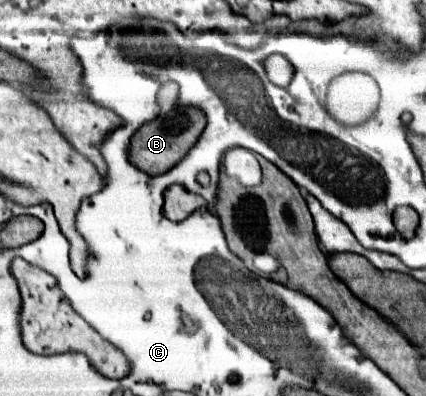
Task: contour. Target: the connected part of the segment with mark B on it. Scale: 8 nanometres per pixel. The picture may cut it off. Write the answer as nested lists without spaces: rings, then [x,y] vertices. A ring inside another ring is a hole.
[[[178,107],[178,109],[172,109],[170,113],[158,117],[156,121],[146,123],[132,137],[132,145],[130,145],[132,163],[136,167],[140,167],[142,171],[146,171],[148,175],[160,175],[160,173],[168,171],[196,143],[196,139],[200,137],[204,125],[206,125],[206,119],[204,119],[204,113],[200,109],[194,109],[194,107]]]

